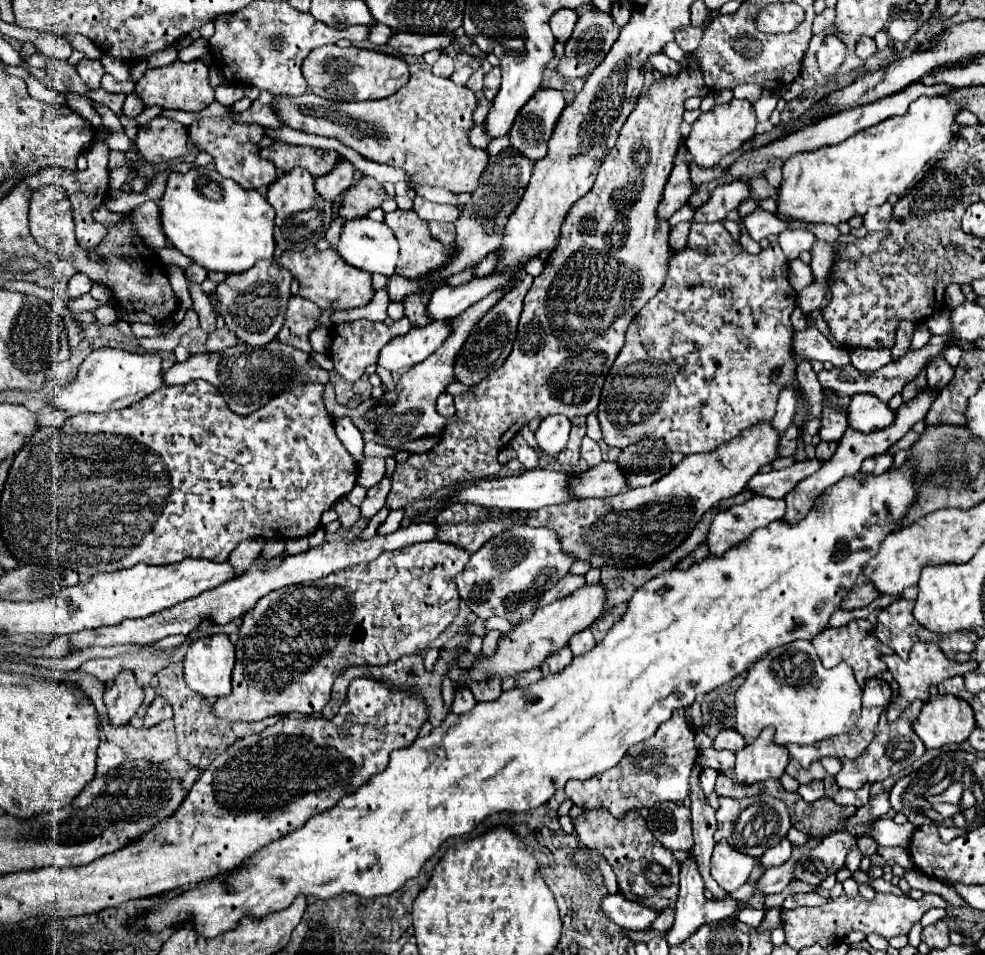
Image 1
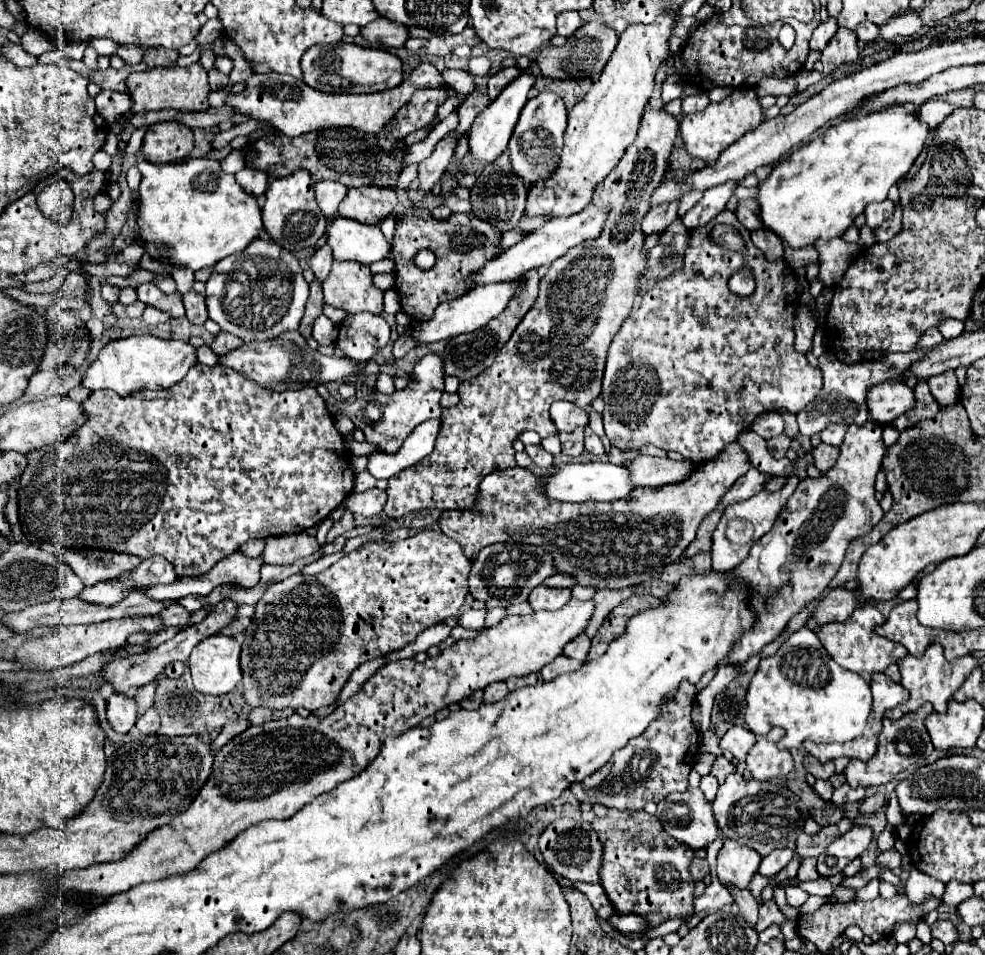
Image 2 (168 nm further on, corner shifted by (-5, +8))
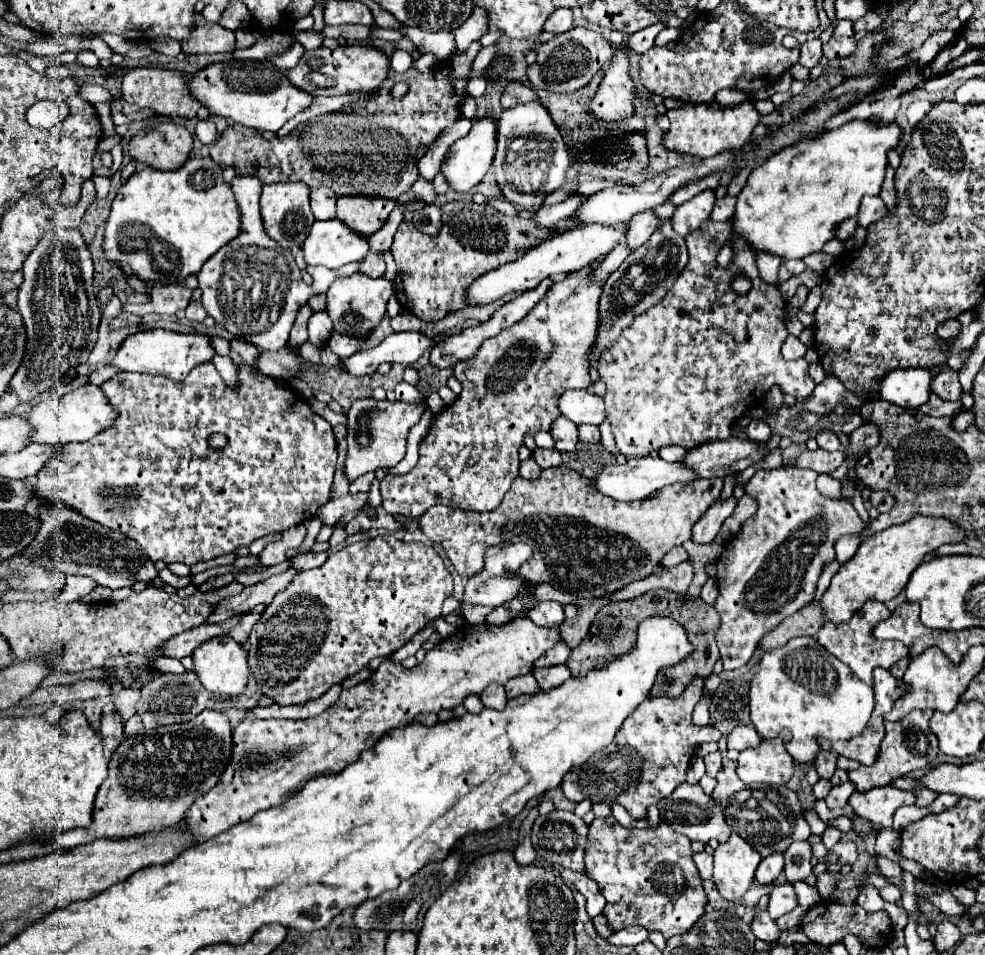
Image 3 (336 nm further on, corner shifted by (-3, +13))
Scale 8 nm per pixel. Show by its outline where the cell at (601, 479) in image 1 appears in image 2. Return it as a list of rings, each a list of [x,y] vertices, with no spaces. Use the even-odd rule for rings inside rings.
[[[639,454],[635,460],[627,462],[629,478],[635,486],[665,486],[669,482],[681,482],[693,470],[695,462],[681,460],[675,462],[671,458],[653,458],[647,454]]]

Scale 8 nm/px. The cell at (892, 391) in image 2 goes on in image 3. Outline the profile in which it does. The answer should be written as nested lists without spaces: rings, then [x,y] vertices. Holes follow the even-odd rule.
[[[893,369],[881,381],[879,397],[899,407],[921,407],[931,395],[931,369]]]

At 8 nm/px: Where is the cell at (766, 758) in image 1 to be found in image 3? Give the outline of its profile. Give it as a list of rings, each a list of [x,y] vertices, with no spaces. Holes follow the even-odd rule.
[[[783,730],[777,739],[763,739],[759,747],[741,751],[737,759],[739,779],[747,785],[785,785],[793,777],[793,757],[785,749],[790,738],[791,733]]]

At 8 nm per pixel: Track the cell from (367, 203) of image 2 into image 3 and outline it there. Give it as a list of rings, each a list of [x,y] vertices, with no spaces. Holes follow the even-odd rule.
[[[339,197],[337,219],[357,235],[369,237],[383,227],[395,205],[395,201],[387,201],[383,197]]]

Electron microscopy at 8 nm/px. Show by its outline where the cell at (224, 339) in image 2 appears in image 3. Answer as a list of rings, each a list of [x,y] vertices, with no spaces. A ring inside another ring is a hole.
[[[243,339],[231,341],[231,359],[235,365],[247,365],[247,367],[259,371],[257,369],[257,357],[259,357],[259,351],[255,349],[255,345],[251,345]]]

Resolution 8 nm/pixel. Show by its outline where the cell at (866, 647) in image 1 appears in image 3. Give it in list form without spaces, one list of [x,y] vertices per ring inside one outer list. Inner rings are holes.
[[[867,601],[859,611],[853,613],[851,621],[845,621],[845,623],[831,623],[827,621],[821,629],[819,629],[819,643],[829,651],[833,653],[839,661],[843,661],[845,665],[851,667],[851,671],[861,679],[865,681],[867,685],[873,685],[871,679],[873,679],[873,669],[875,667],[885,667],[889,669],[893,663],[897,663],[899,659],[907,657],[909,655],[909,649],[899,643],[899,641],[877,641],[873,637],[873,627],[879,623],[879,621],[885,621],[891,617],[891,611],[885,603],[877,603],[877,601]]]

